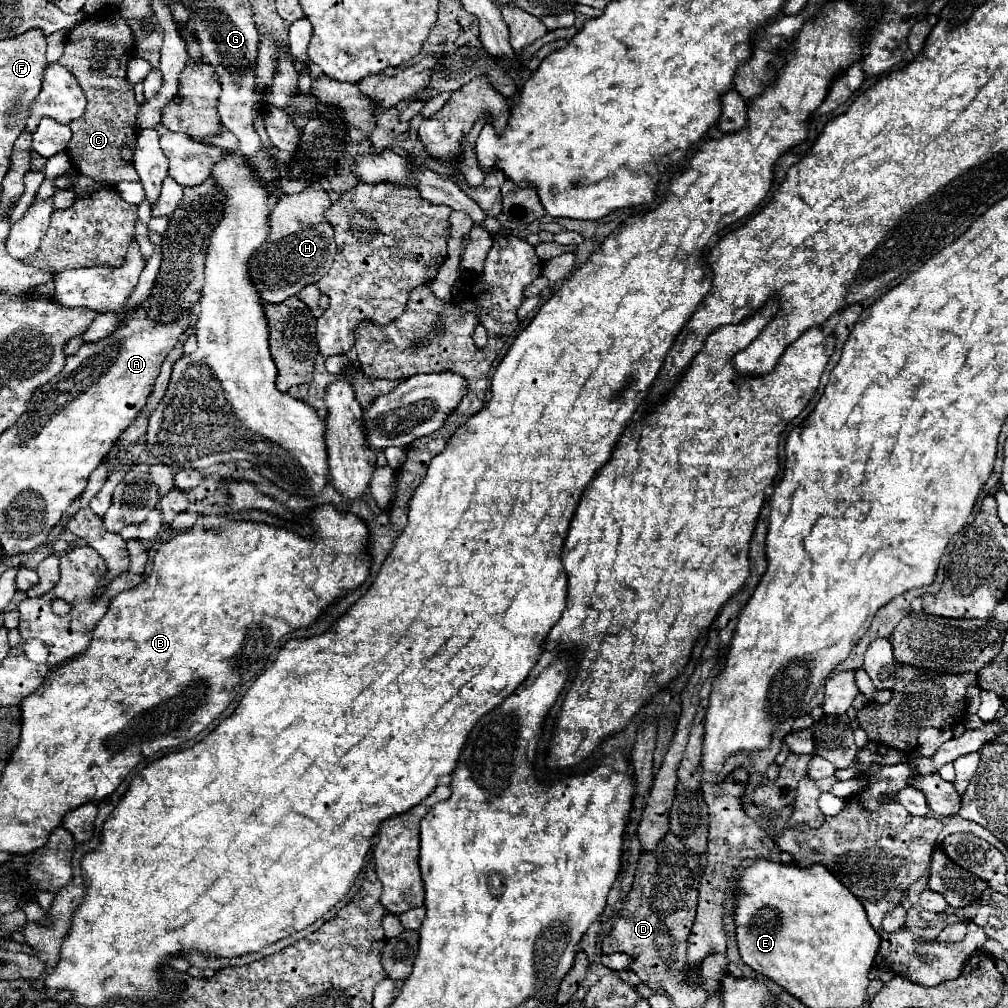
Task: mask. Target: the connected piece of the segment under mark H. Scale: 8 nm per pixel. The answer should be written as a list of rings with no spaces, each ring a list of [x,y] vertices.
[[[305,188],[299,194],[279,198],[269,216],[271,234],[251,258],[251,276],[263,302],[277,304],[287,300],[289,296],[295,296],[303,286],[315,284],[329,272],[337,252],[333,228],[325,220],[325,210],[329,206],[329,192],[315,188]]]

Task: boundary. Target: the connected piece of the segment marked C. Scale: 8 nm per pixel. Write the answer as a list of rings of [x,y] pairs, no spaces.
[[[105,6],[69,30],[65,52],[59,58],[59,64],[77,78],[87,98],[85,114],[69,124],[73,138],[67,144],[67,154],[79,174],[97,182],[107,180],[109,184],[139,180],[133,162],[121,156],[123,148],[137,140],[137,112],[141,106],[135,100],[131,82],[127,80],[127,62],[133,56],[131,30],[117,12],[117,6]]]

